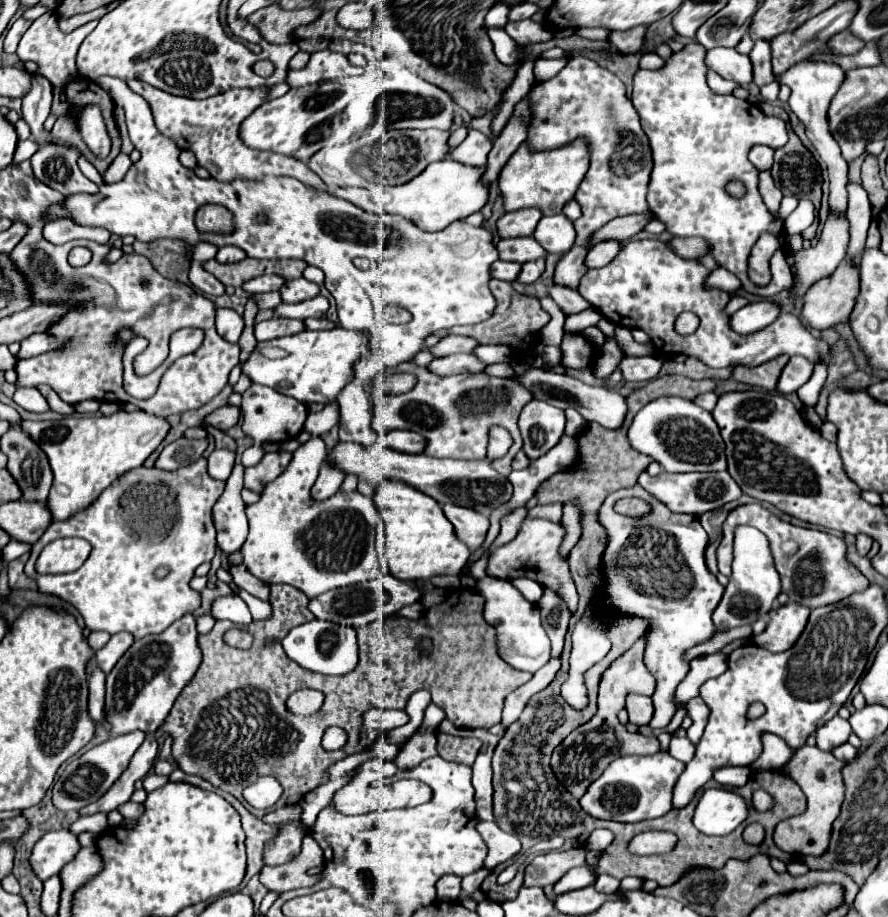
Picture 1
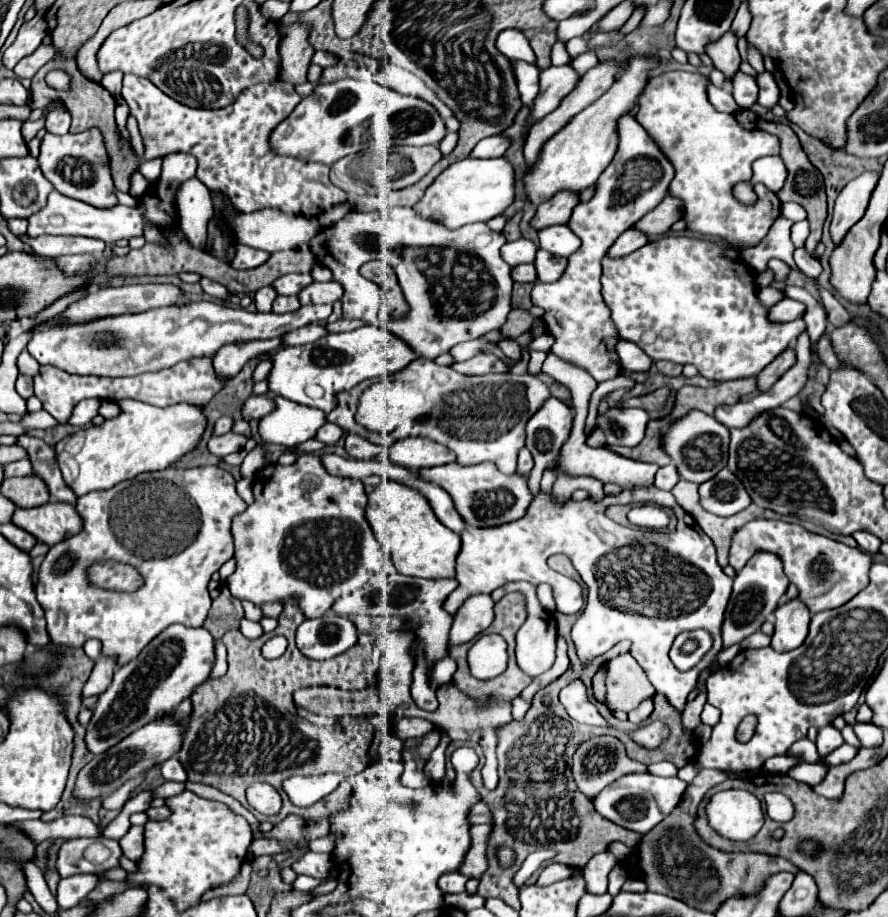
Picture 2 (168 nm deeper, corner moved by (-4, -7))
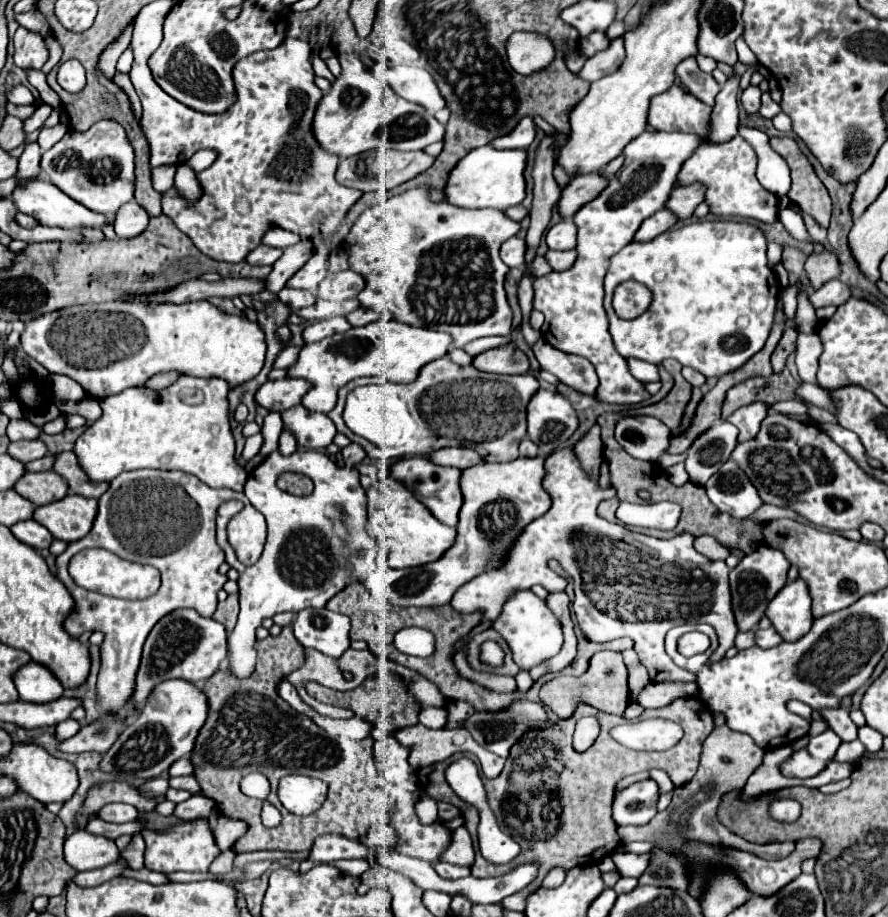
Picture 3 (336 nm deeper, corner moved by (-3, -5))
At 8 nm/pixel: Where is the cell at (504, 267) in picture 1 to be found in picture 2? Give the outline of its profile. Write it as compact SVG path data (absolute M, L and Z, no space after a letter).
M534 263L532 265L518 265L518 267L514 267L512 269L512 279L520 281L520 283L534 283L538 279Z

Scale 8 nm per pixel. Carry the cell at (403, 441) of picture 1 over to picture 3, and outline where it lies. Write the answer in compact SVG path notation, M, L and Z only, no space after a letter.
M445 447L445 449L431 451L429 459L435 465L449 465L449 467L457 467L457 469L465 469L469 465L481 463L481 457L477 457L477 453L473 453L473 449L461 449L461 447Z

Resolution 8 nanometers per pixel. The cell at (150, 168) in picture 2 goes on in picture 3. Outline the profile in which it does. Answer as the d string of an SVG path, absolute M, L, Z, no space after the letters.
M161 165L161 167L153 167L151 175L153 175L153 189L157 193L165 193L169 187L173 187L173 177L175 177L175 165Z

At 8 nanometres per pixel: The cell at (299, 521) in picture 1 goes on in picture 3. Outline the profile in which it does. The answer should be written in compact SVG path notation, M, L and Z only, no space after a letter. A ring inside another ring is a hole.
M307 449L307 451L295 451L295 453L293 453L293 455L289 455L289 457L283 457L283 455L279 453L279 451L273 451L273 453L269 455L269 457L265 457L265 461L263 461L263 463L261 463L259 467L255 467L255 469L251 471L251 475L249 475L249 479L247 479L247 483L245 483L245 495L247 495L249 503L251 503L251 505L253 505L253 507L255 507L257 511L261 511L261 513L263 513L263 517L265 517L265 521L267 521L267 543L265 543L265 549L263 549L263 555L259 557L259 561L257 561L257 563L253 563L253 565L245 567L245 565L243 565L243 563L241 563L241 561L237 559L237 555L235 555L233 547L231 547L231 545L229 545L229 541L227 541L227 523L229 523L229 519L231 519L231 517L233 517L235 513L239 513L239 511L243 509L243 503L241 503L241 501L227 501L225 505L221 505L221 507L217 509L217 543L219 543L219 545L221 545L221 549L225 551L225 555L227 555L227 563L229 563L231 567L235 567L235 569L239 571L239 579L237 579L237 585L239 585L239 603L241 603L241 613L239 613L239 621L237 621L237 625L235 625L235 629L233 629L231 637L229 637L229 651L231 651L231 653L229 653L229 667L231 667L231 671L233 671L233 675L235 675L235 677L249 677L249 673L251 673L251 671L255 669L255 629L257 629L257 627L261 625L261 621L263 621L265 617L273 617L275 613L281 613L281 611L291 611L291 613L297 613L297 611L301 611L301 609L307 609L307 607L315 607L315 609L323 609L323 607L327 605L327 601L329 601L331 597L335 597L337 593L341 593L341 591L343 591L343 589L345 589L347 585L351 585L351 583L360 582L364 585L367 591L367 581L369 581L369 577L371 577L371 579L375 581L375 575L377 575L377 571L379 571L379 569L383 569L383 567L390 567L388 565L388 559L387 559L387 553L389 552L389 541L387 541L387 537L379 537L379 533L377 533L379 529L371 529L371 531L367 531L367 521L369 521L369 513L367 513L367 489L363 489L363 487L361 487L361 483L359 483L359 471L357 471L357 469L347 469L347 467L339 467L339 465L335 465L335 463L333 463L333 461L331 461L331 459L329 459L329 457L327 457L327 455L323 453L323 451L311 451L311 449ZM283 473L301 473L301 475L307 475L307 477L309 477L309 479L313 481L313 485L315 485L313 493L311 493L311 495L305 495L305 497L297 497L297 495L291 495L291 493L285 493L285 491L281 491L281 489L277 487L277 477L279 477L279 475L283 475ZM363 525L365 525L365 531L367 531L367 535L369 535L369 537L371 537L371 539L373 539L373 541L377 543L377 557L375 557L375 561L373 561L373 563L365 563L365 553L353 553L353 551L357 551L357 547L355 547L355 543L349 543L349 537L347 537L347 535L351 535L351 531L353 531L353 529L359 529L359 527L363 527Z

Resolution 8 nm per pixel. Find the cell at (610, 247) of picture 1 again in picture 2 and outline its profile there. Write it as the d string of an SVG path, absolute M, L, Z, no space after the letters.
M630 227L630 229L624 231L624 233L618 237L618 241L610 247L608 255L610 255L610 257L624 257L624 255L630 255L632 251L644 247L646 243L648 243L646 233L638 231L636 227Z

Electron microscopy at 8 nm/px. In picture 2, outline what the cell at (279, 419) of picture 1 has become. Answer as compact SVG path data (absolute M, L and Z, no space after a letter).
M278 397L276 409L260 421L258 431L262 441L294 449L296 445L314 439L324 423L324 411Z

